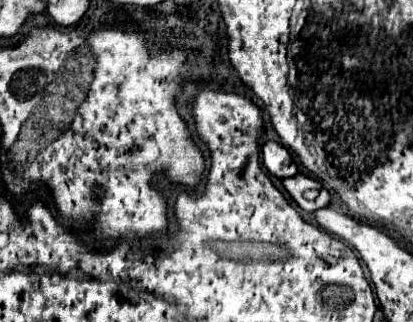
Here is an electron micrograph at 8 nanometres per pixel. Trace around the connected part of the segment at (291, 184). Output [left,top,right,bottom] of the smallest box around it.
[283,174,331,212]

